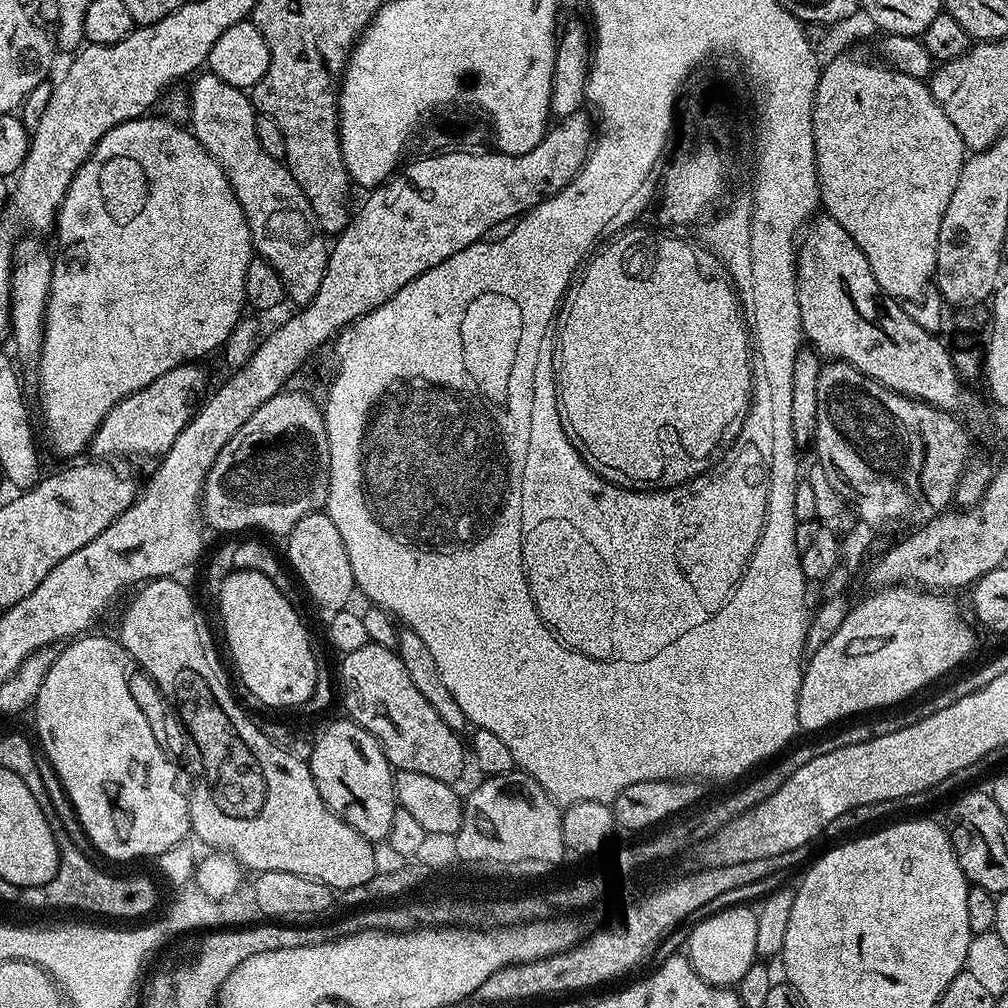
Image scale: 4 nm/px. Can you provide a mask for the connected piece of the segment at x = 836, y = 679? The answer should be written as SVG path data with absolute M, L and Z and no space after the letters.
M880 586L872 590L865 600L857 604L855 601L849 607L842 626L838 626L834 638L830 638L830 642L826 642L826 646L822 646L822 650L807 661L798 694L800 728L816 732L843 716L896 704L922 691L951 668L958 667L971 654L976 640L971 630L960 621L955 602L944 596L947 595L932 590L917 590L912 586Z

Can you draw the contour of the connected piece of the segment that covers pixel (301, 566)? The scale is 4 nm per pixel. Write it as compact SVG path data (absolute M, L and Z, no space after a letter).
M327 511L311 512L302 517L288 531L286 543L286 560L299 587L303 591L305 588L309 598L318 607L325 608L325 613L345 611L351 605L348 603L351 602L352 595L357 595L358 589L354 570L350 570L350 554L346 554L346 542L342 542L342 534L338 534L338 526L334 526Z

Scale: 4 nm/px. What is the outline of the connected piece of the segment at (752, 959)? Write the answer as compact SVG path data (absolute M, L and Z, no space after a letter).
M724 908L705 920L700 920L692 928L688 936L688 961L694 970L708 984L717 988L739 985L742 974L750 970L752 964L757 963L758 957L754 941L758 935L756 912L748 908Z

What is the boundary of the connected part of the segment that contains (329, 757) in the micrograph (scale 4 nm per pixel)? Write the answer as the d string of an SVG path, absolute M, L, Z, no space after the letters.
M343 719L326 725L324 733L313 739L312 756L307 761L308 768L312 771L312 777L318 786L318 794L322 794L322 802L326 802L326 806L335 816L342 818L368 840L387 841L390 822L394 822L394 814L398 807L392 781L394 769L384 756L384 751L380 748L378 741L369 732L362 726L358 726L355 720Z

